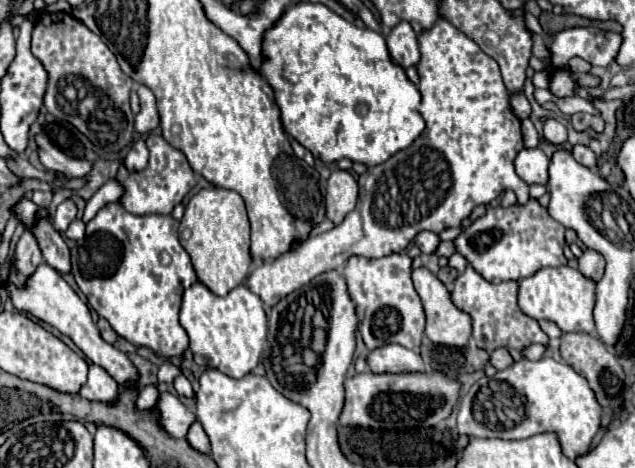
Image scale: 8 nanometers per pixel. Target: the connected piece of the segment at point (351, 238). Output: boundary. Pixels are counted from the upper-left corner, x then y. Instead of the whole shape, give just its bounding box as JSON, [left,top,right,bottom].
[245,18,530,306]

